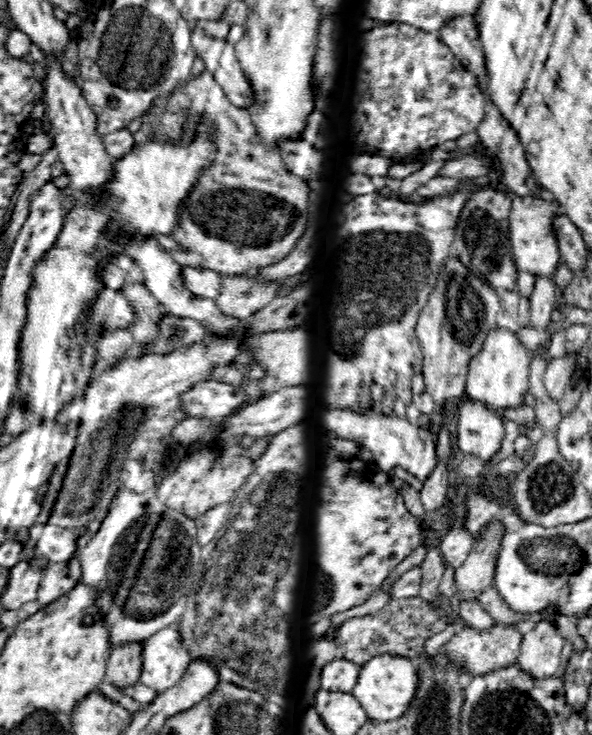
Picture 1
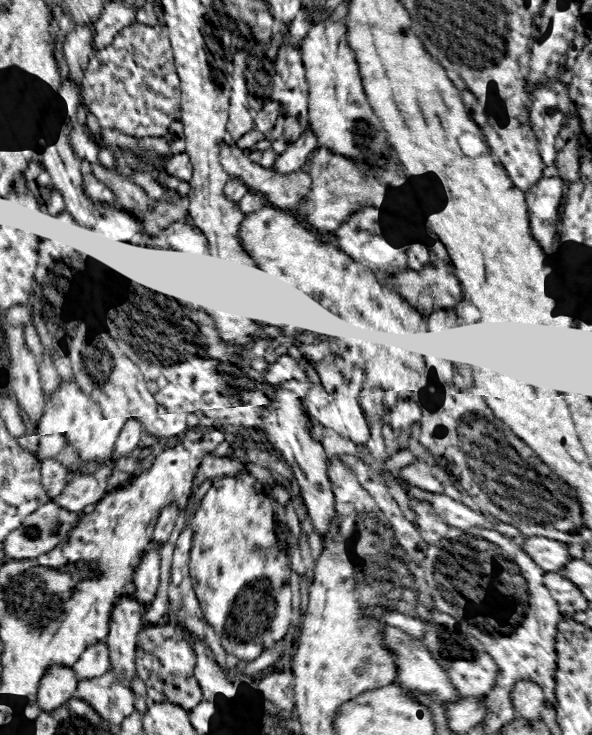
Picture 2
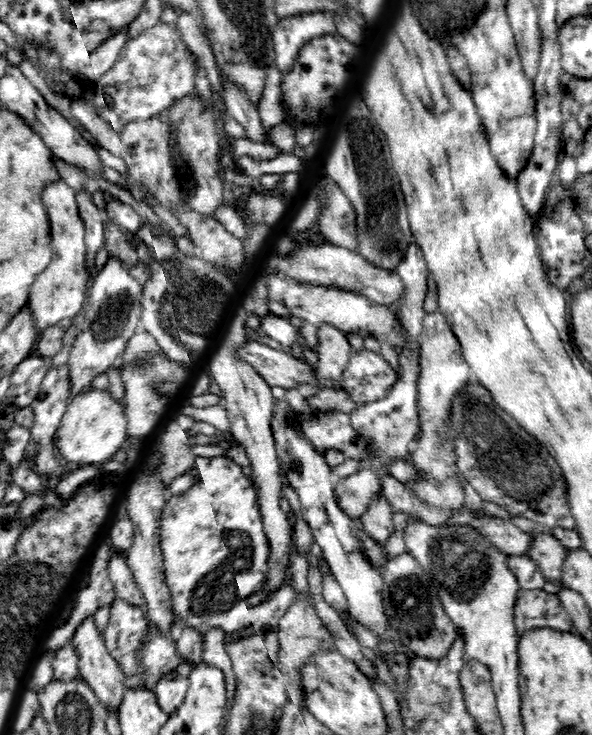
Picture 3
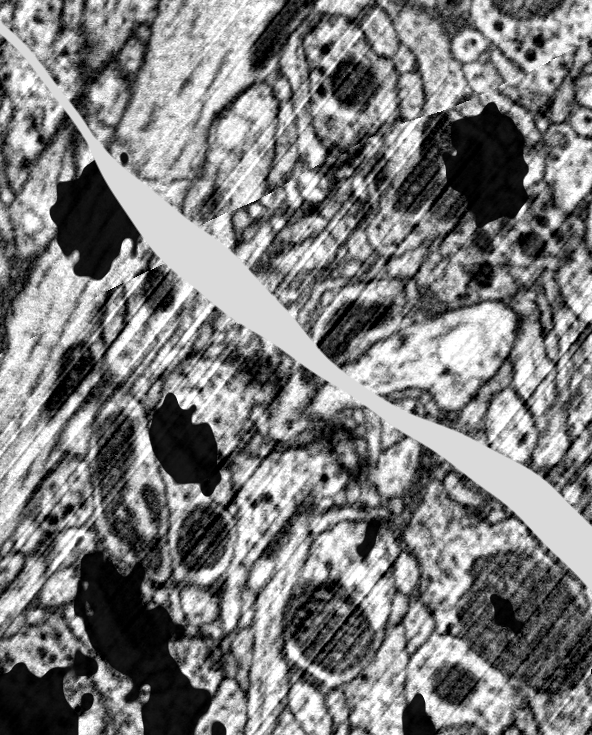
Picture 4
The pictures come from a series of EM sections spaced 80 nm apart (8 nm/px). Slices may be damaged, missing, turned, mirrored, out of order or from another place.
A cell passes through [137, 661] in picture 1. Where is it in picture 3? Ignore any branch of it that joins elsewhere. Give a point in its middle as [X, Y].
[476, 679]

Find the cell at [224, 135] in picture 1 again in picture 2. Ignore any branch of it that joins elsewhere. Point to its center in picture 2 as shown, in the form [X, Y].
[343, 185]

